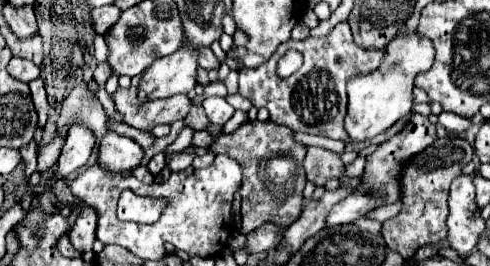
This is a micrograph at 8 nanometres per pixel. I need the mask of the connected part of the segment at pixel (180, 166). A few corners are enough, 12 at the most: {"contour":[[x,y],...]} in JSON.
{"contour":[[175,154],[169,162],[169,170],[185,170],[193,162],[193,154]]}

